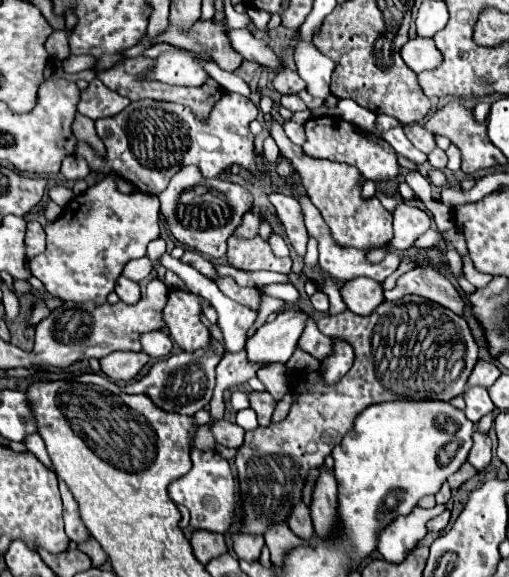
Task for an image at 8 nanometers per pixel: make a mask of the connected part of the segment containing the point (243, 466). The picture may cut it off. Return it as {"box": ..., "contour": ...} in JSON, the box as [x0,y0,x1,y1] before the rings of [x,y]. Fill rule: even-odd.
{"box":[236,295,478,535],"contour":[[[418,295],[402,297],[394,303],[382,303],[378,311],[368,317],[360,317],[354,313],[340,313],[334,317],[322,317],[318,321],[318,329],[334,339],[342,339],[352,345],[356,359],[352,369],[336,383],[324,385],[322,373],[318,369],[318,381],[312,385],[304,385],[298,375],[288,375],[290,387],[298,391],[298,399],[292,403],[290,413],[284,421],[272,423],[268,427],[256,427],[254,431],[246,431],[246,441],[236,453],[236,469],[238,469],[238,485],[242,495],[242,515],[244,527],[242,531],[264,535],[268,525],[276,521],[286,521],[290,509],[300,501],[302,487],[306,475],[312,467],[322,465],[324,457],[332,453],[332,449],[342,441],[342,437],[352,429],[356,415],[374,403],[384,401],[452,401],[458,395],[464,395],[466,381],[478,361],[478,345],[468,329],[468,323],[452,313]]]}

